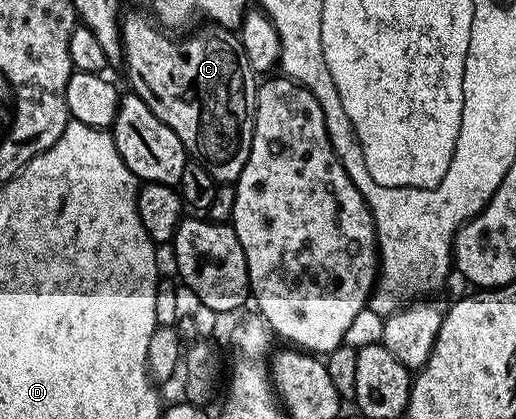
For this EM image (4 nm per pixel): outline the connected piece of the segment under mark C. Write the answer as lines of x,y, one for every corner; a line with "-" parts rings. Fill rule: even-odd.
126,16
121,22
123,66
125,65
125,73
129,76
128,88
138,93
143,103
147,103
147,107
151,107
151,111
155,111
155,115
159,115
159,119
163,119
163,123
167,123
167,127
179,135
186,154
200,161
201,166
217,182
235,183
251,155
259,84
258,74
254,73
243,51
240,36
232,29
209,23
201,27
205,29
182,41
172,41
168,32
158,28
148,16
145,17

